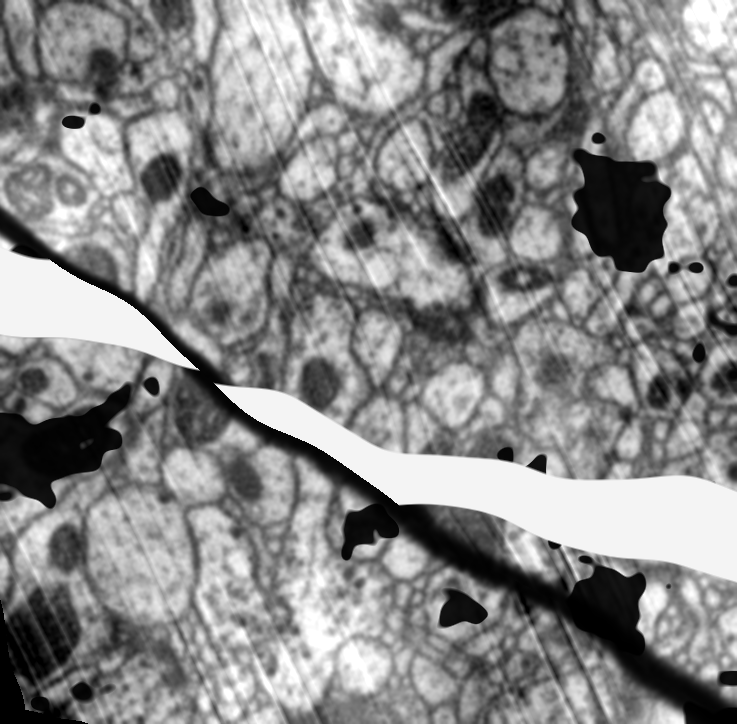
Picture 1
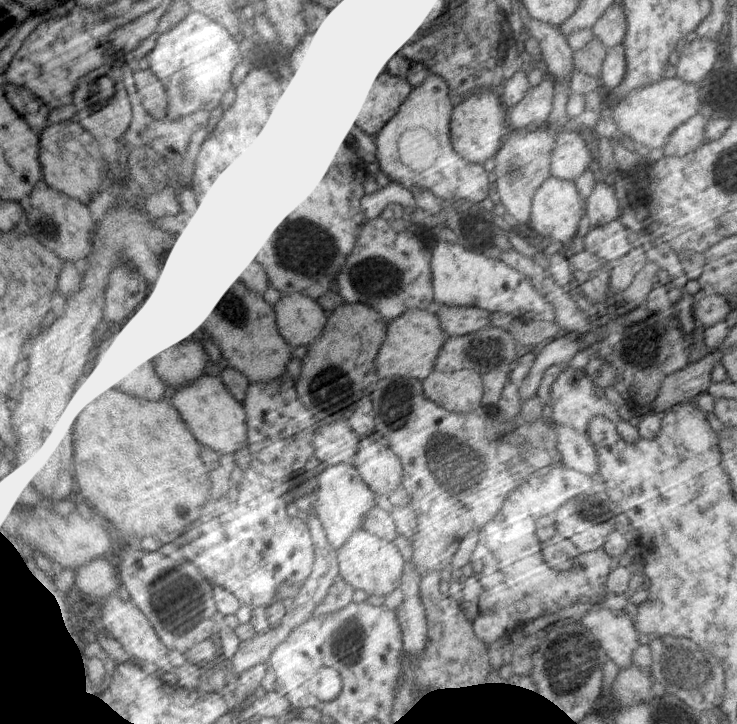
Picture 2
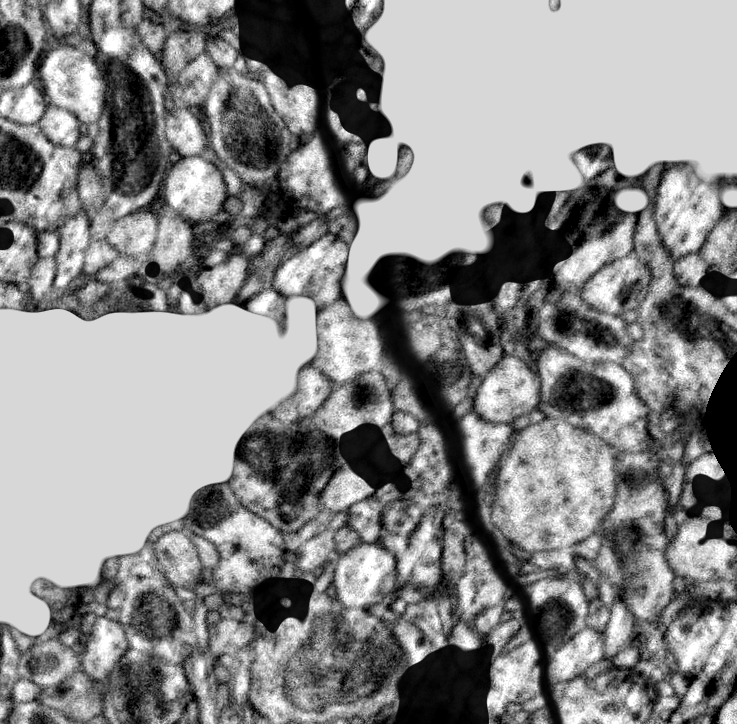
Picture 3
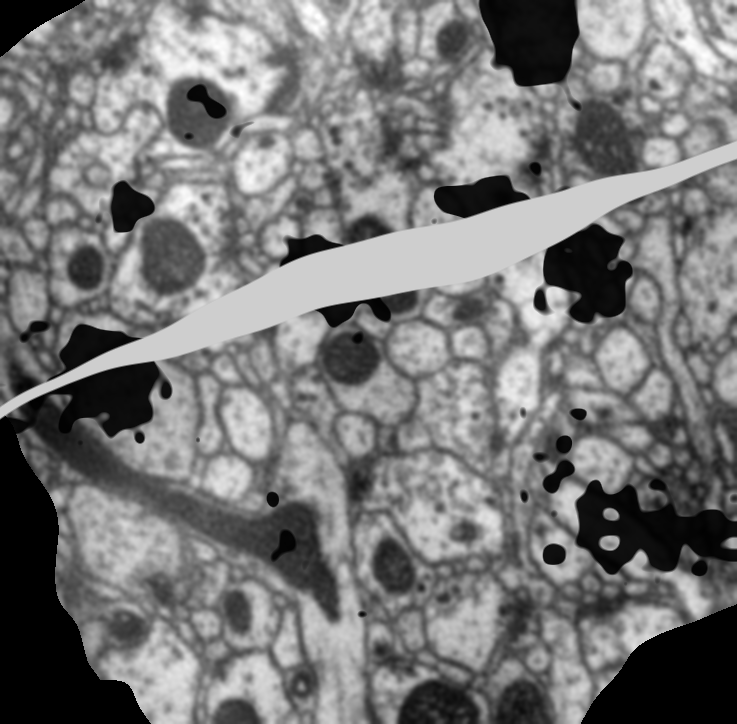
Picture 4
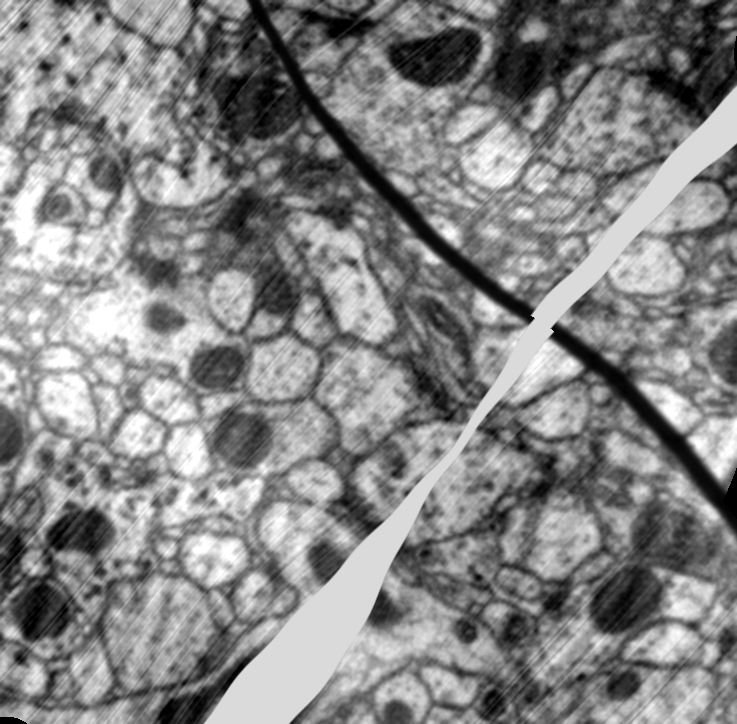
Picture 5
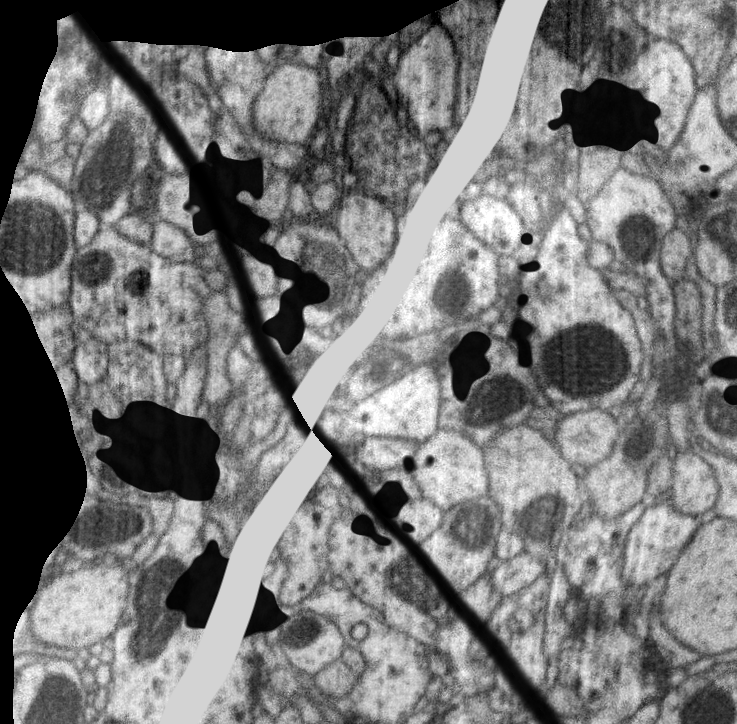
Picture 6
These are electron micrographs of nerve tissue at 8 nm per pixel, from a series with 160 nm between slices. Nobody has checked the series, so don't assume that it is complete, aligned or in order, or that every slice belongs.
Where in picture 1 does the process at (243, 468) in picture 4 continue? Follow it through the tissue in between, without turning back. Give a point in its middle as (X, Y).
(197, 478)

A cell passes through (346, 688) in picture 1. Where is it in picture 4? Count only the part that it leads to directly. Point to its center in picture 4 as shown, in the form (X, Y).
(266, 158)

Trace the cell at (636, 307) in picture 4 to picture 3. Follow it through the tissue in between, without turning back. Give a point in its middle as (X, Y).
(132, 235)

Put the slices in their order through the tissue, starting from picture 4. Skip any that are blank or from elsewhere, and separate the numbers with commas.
4, 5, 2, 6, 3, 1

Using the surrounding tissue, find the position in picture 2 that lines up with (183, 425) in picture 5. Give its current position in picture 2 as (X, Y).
(343, 438)

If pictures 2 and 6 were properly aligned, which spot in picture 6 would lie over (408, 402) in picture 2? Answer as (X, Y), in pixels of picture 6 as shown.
(462, 523)

